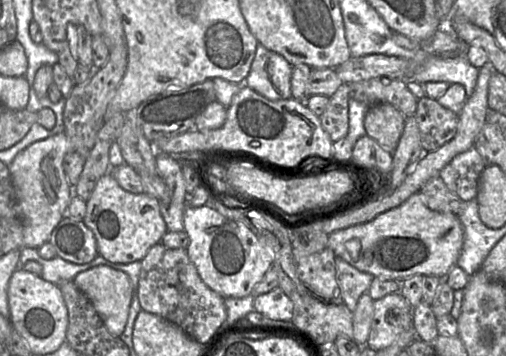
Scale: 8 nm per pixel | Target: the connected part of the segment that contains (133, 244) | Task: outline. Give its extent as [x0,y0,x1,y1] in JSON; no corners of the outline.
[83,164,168,264]

